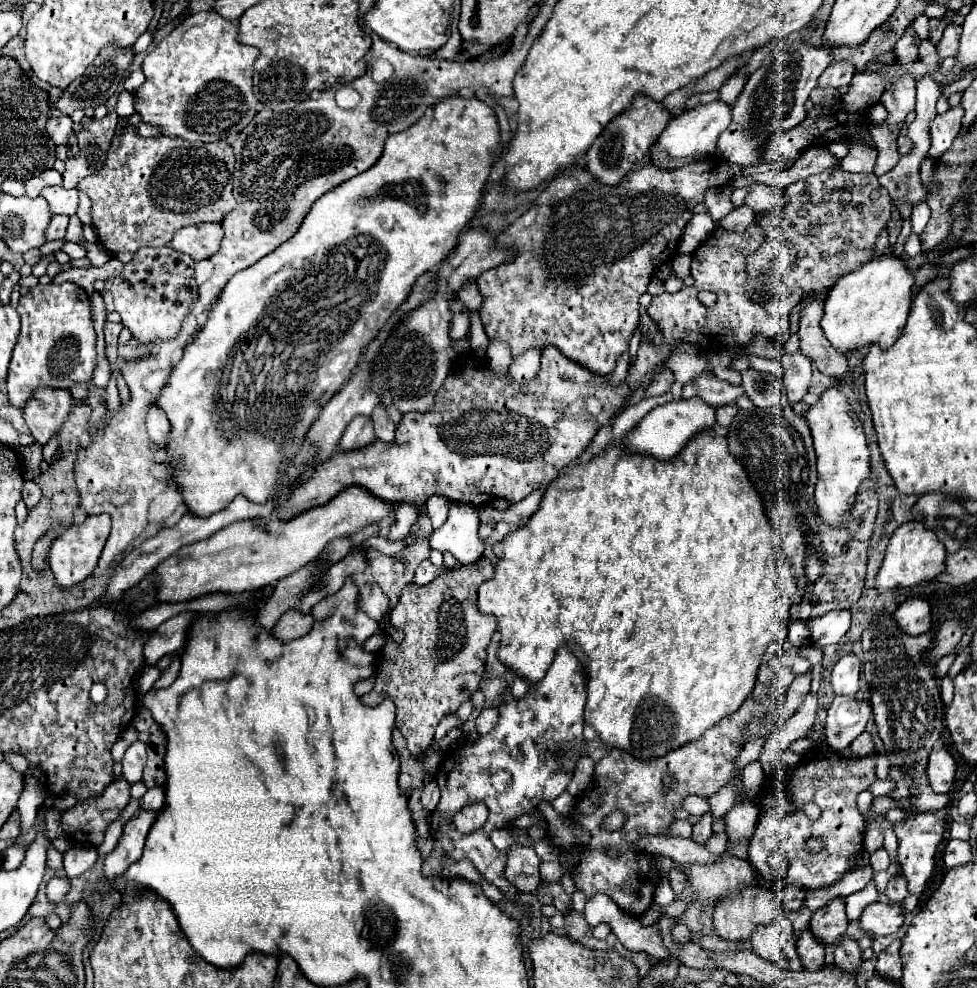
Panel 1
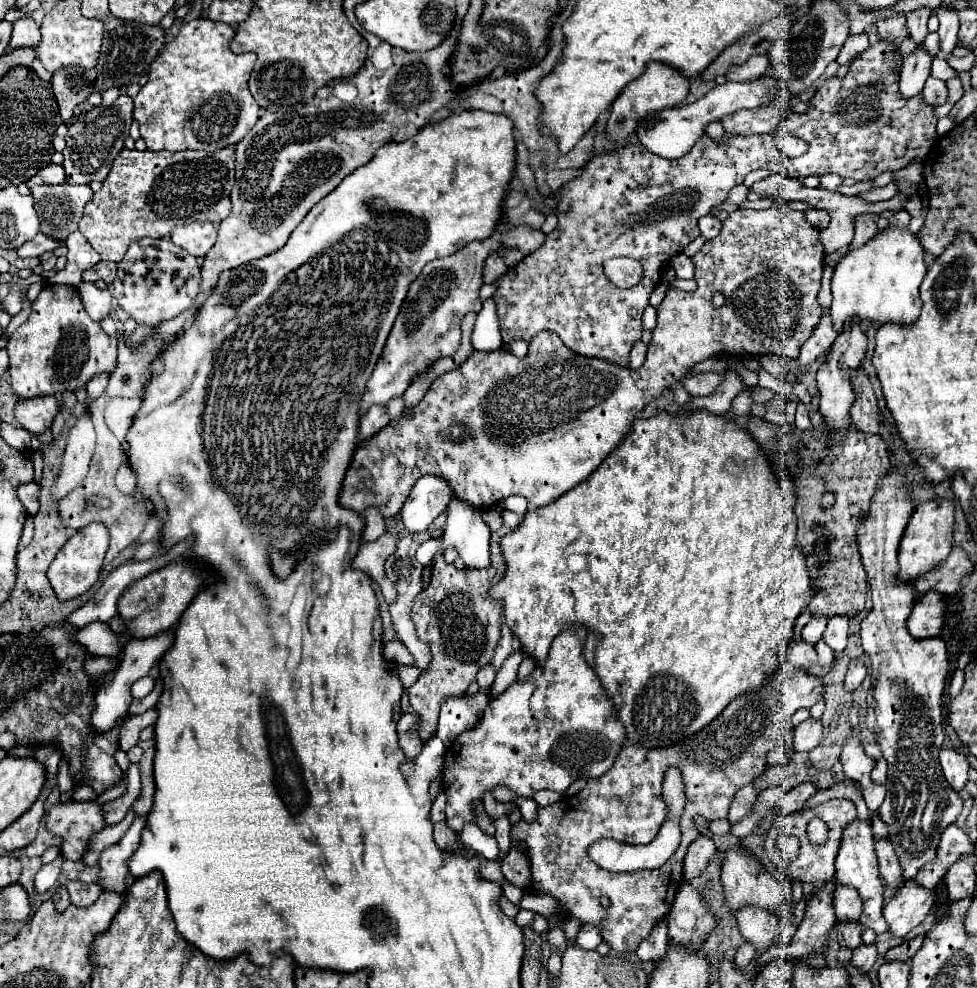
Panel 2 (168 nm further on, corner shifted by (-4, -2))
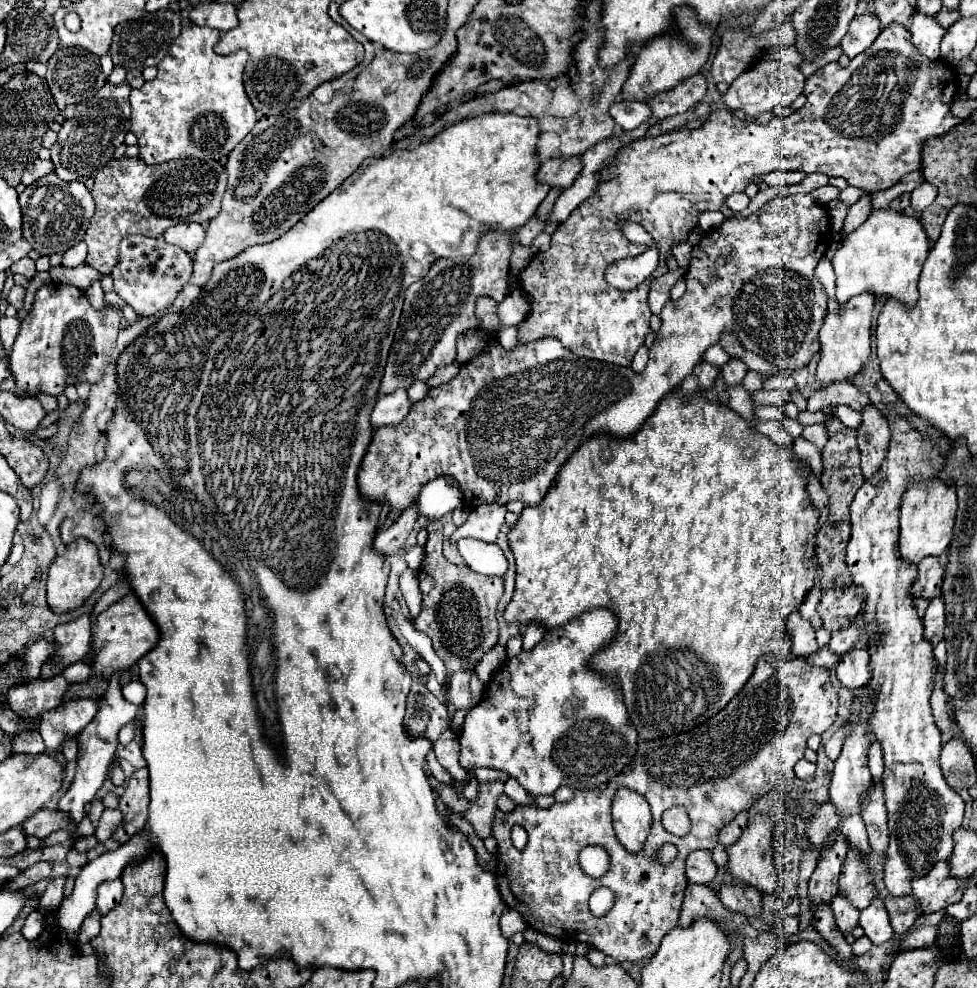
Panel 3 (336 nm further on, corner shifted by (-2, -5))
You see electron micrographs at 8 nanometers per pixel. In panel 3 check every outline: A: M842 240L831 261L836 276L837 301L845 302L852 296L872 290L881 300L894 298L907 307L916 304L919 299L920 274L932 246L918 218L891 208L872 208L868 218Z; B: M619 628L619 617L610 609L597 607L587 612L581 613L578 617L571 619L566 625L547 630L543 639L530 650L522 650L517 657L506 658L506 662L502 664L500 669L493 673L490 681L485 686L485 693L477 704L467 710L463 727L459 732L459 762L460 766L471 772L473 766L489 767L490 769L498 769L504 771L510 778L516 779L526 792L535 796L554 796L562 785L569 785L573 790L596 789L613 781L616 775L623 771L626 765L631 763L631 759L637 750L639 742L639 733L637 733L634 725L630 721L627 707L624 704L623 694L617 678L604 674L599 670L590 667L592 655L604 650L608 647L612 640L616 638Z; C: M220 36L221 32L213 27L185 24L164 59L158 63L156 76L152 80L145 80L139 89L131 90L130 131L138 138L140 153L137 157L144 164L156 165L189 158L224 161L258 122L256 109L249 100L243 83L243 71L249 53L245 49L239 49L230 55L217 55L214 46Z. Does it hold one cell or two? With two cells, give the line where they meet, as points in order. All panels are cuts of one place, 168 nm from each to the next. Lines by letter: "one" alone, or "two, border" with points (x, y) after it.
A: one
B: one
C: one

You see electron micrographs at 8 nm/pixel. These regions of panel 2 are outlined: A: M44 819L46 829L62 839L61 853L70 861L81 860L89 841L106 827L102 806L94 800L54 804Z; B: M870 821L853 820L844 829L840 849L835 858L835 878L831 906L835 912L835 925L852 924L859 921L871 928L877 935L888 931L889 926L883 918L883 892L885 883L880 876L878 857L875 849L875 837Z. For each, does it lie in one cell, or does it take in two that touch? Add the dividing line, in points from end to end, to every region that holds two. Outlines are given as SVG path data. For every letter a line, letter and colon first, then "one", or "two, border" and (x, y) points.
A: one
B: two, border (835, 886), (849, 885), (857, 891), (862, 900), (859, 920)

